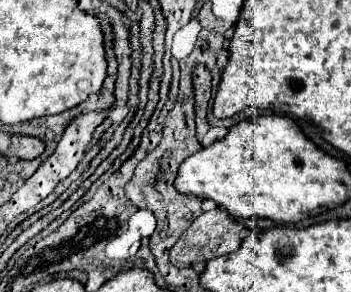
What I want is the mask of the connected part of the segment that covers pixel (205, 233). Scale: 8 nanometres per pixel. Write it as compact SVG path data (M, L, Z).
M222 208L204 212L180 236L180 240L172 246L170 262L174 266L178 266L178 268L184 268L184 266L192 266L194 262L206 262L210 258L216 258L216 256L222 256L222 254L230 254L230 252L238 250L238 246L242 242L242 230L244 230L244 226L238 224L232 216L228 216L228 212L222 210Z

